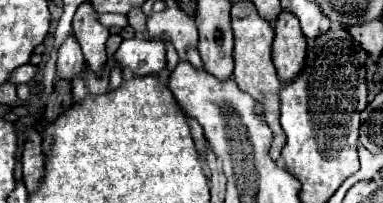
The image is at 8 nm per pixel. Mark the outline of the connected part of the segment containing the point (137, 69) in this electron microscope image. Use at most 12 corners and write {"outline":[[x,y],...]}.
{"outline":[[130,38],[114,58],[134,76],[158,76],[166,66],[162,40]]}

